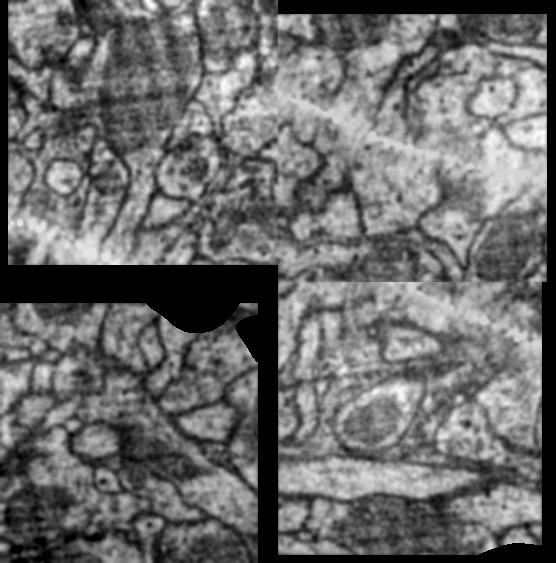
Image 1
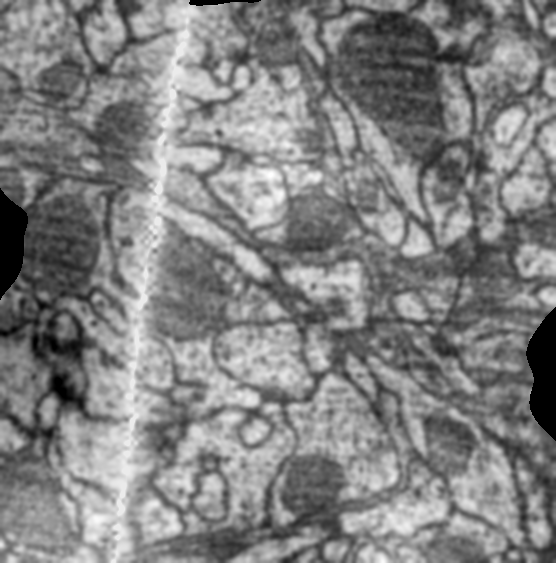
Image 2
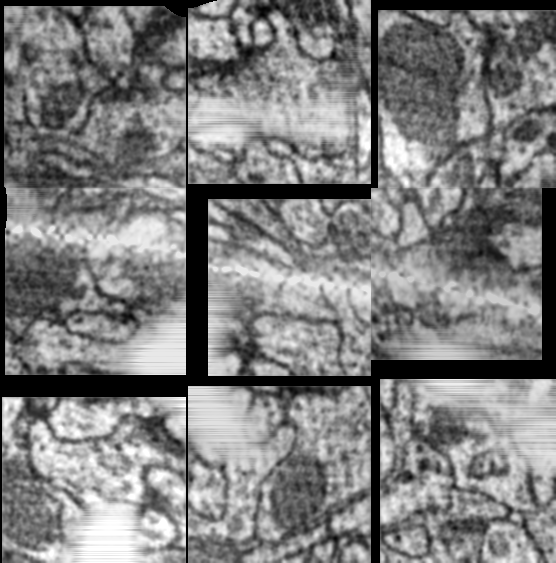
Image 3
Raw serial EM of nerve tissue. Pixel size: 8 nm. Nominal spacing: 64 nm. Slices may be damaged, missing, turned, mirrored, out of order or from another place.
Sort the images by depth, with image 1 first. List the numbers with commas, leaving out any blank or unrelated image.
1, 2, 3

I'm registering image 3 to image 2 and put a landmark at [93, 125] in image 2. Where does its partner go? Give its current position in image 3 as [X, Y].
[98, 152]

